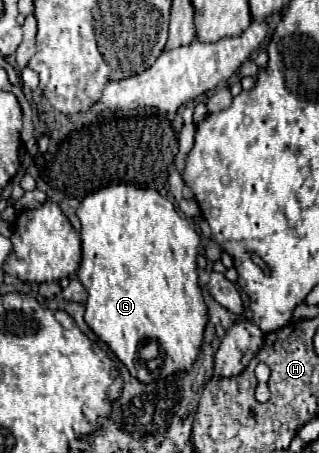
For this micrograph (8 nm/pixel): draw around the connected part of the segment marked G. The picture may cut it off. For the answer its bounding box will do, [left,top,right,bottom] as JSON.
[78,185,208,383]

